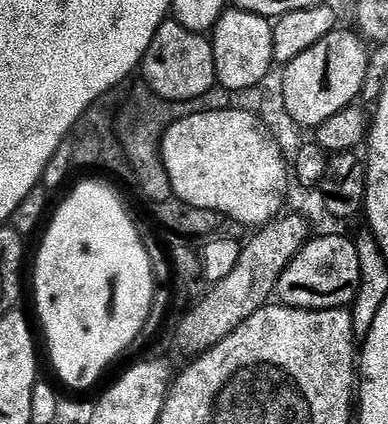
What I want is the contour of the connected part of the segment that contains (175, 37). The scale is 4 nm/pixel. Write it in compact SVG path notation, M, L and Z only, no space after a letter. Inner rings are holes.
M174 19L160 24L160 30L150 43L148 53L142 62L144 81L151 92L167 101L196 101L204 97L213 88L217 88L216 68L212 42L205 34L186 31Z

